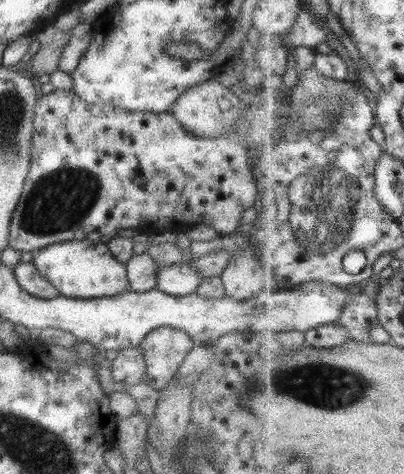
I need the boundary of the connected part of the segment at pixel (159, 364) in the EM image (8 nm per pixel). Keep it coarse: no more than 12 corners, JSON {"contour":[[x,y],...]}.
{"contour":[[152,329],[137,346],[141,381],[164,388],[193,346],[181,330]]}

